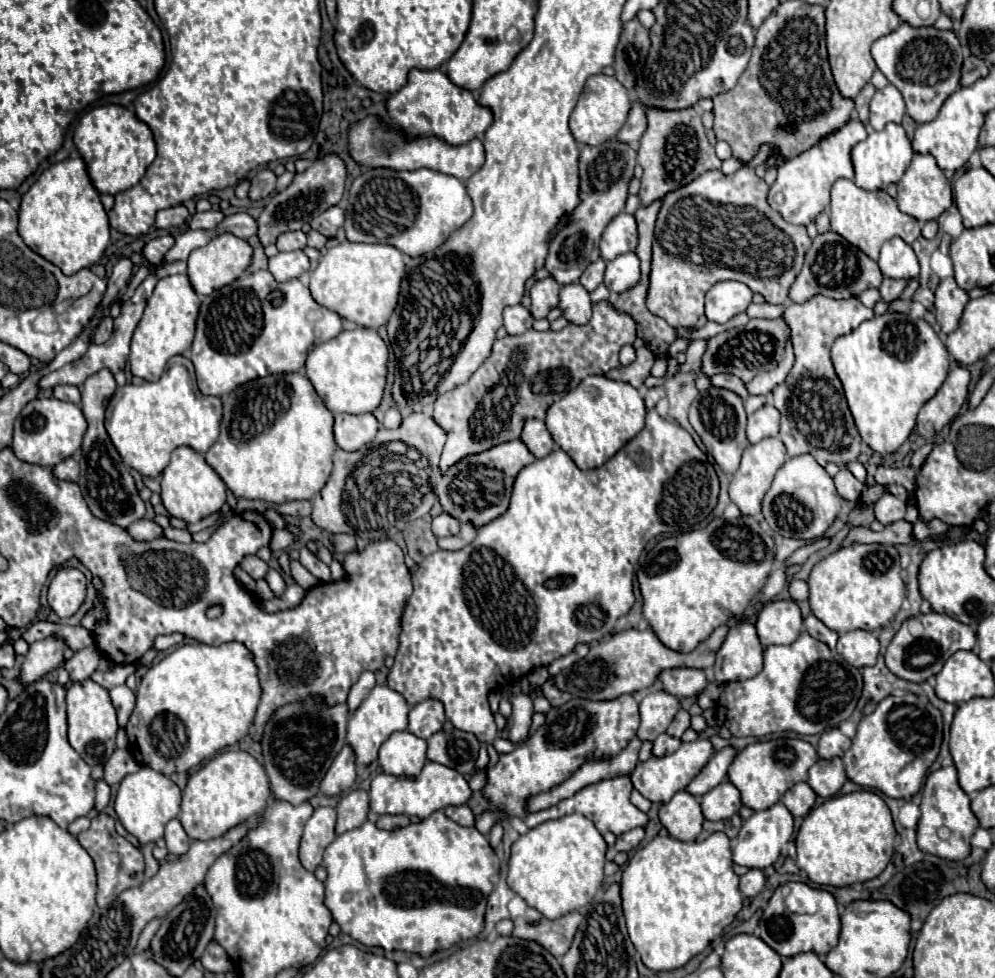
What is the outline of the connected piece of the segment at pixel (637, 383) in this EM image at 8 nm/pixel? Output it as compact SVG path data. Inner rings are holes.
M640 347L638 349L638 357L632 365L628 367L616 367L612 371L606 373L608 379L616 379L616 381L626 381L630 383L632 387L640 389L646 381L646 377L650 377L650 369L654 365L654 353L648 349L648 347Z

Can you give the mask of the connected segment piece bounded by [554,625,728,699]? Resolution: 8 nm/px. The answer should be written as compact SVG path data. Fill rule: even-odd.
M726 625L718 627L704 643L700 643L688 655L672 651L666 645L662 645L650 629L646 629L642 635L636 629L614 633L606 639L590 645L590 653L584 659L580 659L576 665L560 671L554 677L554 687L570 693L574 697L582 697L582 699L616 699L624 693L634 693L638 689L652 687L662 669L670 669L670 667L704 669L704 661L702 661L704 655L716 655L726 633L728 633ZM692 655L696 655L696 659Z

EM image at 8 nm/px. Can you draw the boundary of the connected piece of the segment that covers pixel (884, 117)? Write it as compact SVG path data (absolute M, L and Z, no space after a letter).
M886 85L884 89L878 89L870 103L870 127L880 131L886 127L886 123L902 123L904 117L904 99L900 91L894 85Z

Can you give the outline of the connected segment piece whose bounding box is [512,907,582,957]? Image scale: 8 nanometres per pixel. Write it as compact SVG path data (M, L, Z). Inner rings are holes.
M528 907L524 915L514 919L512 935L518 939L536 941L554 957L562 957L570 949L572 937L580 921L582 921L582 915L578 911L572 911L558 919L548 919L540 911Z

